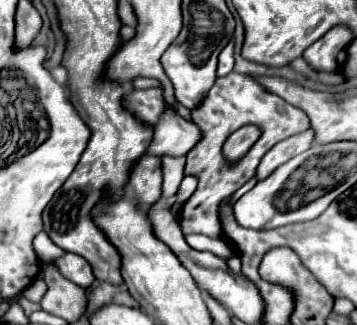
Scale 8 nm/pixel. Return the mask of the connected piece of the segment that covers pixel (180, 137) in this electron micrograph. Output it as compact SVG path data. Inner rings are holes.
M167 103L163 117L159 117L159 123L153 129L153 143L151 153L153 155L187 155L189 149L199 141L199 129L193 125L193 121L187 121L179 117Z

